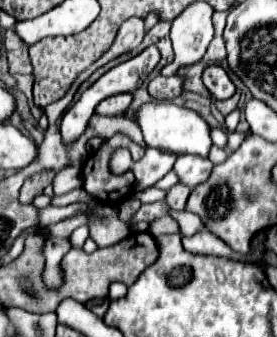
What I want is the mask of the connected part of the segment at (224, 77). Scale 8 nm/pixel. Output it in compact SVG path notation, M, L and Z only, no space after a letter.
M219 64L207 66L203 70L203 84L217 100L227 100L235 94L235 86L233 86L229 74Z

